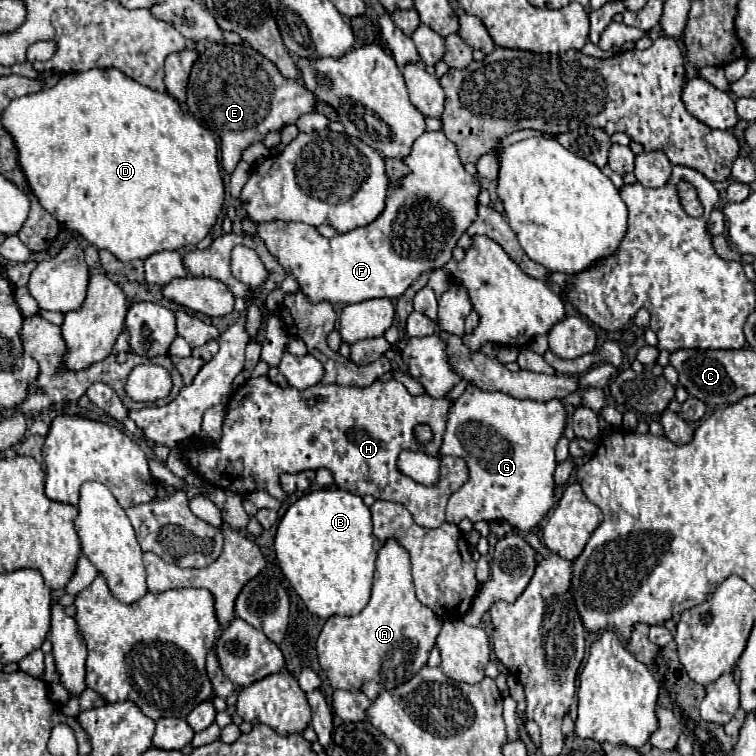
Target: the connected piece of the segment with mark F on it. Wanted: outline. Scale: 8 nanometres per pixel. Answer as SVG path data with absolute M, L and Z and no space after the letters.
M424 132L408 158L404 158L410 172L400 178L400 184L388 192L386 210L368 226L356 228L346 234L338 234L332 240L322 238L314 226L272 220L258 224L258 236L264 240L266 248L276 256L286 272L294 274L300 290L308 294L312 302L328 300L332 304L354 304L370 298L400 298L422 272L432 272L442 268L452 260L452 250L456 248L460 236L478 218L478 196L482 190L480 178L468 174L458 156L456 144L452 144L444 132Z

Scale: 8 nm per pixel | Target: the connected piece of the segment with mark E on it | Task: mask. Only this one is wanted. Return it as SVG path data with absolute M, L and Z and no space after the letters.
M208 44L200 52L196 64L192 66L190 82L188 82L188 110L190 114L204 124L204 128L212 130L220 138L220 152L222 152L222 166L228 174L234 172L236 164L240 162L240 154L248 144L260 142L268 132L282 132L288 124L294 124L302 114L314 112L316 108L316 94L312 94L302 80L302 74L298 78L288 80L280 74L280 70L264 58L260 52L250 48L250 44Z

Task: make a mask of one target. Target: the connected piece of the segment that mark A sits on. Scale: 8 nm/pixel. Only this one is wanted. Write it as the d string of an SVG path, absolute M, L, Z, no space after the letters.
M390 540L378 552L372 598L366 608L356 616L332 616L326 620L316 642L318 662L334 690L360 692L372 680L392 690L406 684L426 666L440 626L438 616L414 596L410 556Z

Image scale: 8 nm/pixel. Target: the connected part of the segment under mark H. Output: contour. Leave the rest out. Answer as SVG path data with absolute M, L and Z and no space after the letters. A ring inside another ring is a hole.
M268 376L246 380L246 384L232 394L232 400L226 406L220 444L200 444L198 440L188 444L184 448L188 464L212 486L236 494L268 490L280 501L288 497L278 484L280 474L326 468L332 472L338 488L358 496L372 494L374 498L402 504L418 526L438 528L444 522L444 510L450 494L468 478L464 460L442 456L440 480L434 486L422 486L398 472L396 458L406 448L438 456L444 434L444 418L452 404L450 400L434 400L426 394L410 396L398 380L376 380L368 388L316 384L308 388L308 396L316 398L314 408L308 408L302 396L306 396L302 390L272 384ZM420 424L428 424L434 432L434 438L428 444L422 444L416 438L414 430Z

